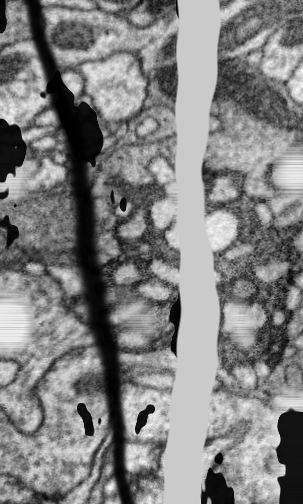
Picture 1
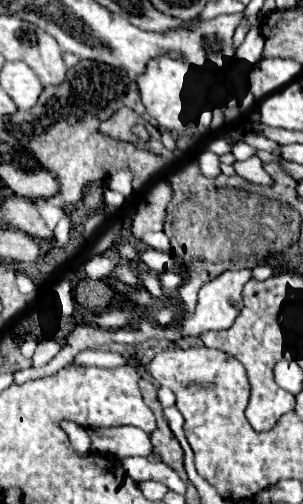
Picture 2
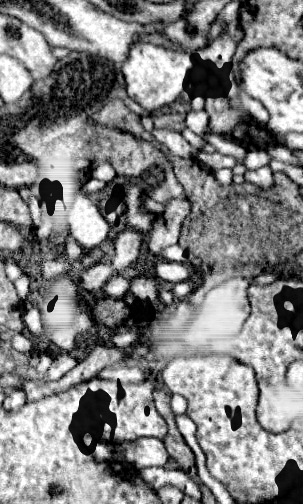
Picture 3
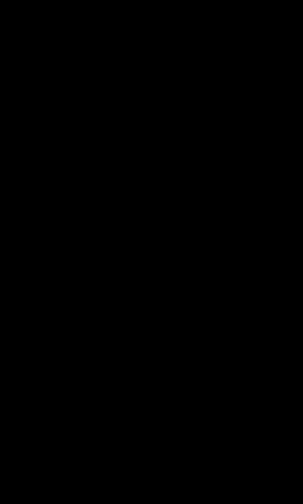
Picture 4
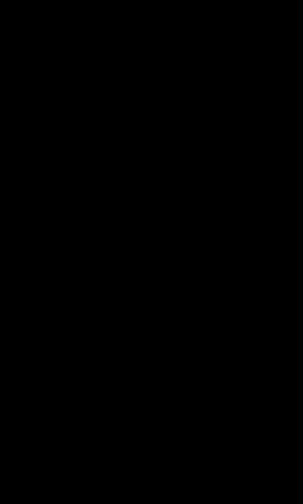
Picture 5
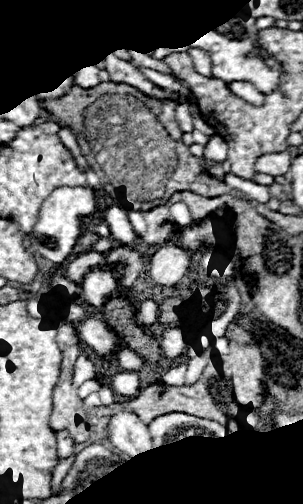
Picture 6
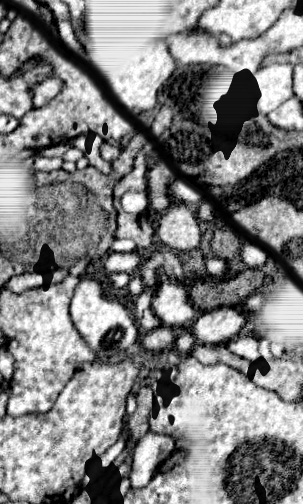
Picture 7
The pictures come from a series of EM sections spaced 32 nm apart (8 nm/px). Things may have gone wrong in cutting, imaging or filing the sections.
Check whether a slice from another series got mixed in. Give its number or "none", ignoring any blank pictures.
none

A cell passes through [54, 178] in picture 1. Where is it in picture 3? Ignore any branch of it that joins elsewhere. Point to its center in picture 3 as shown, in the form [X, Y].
[262, 177]

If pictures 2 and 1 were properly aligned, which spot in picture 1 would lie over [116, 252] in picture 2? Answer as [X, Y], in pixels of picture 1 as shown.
[137, 276]

